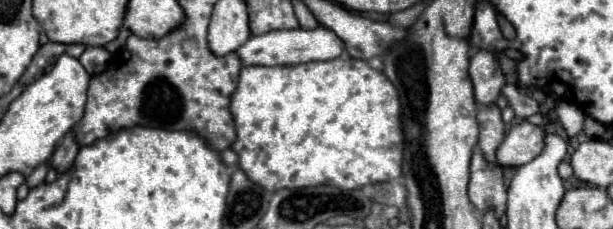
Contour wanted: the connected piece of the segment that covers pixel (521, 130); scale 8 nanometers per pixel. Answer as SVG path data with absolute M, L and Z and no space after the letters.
M522 122L514 126L504 142L500 144L496 156L500 166L522 166L540 156L544 150L544 130L542 126L534 126L530 122Z

